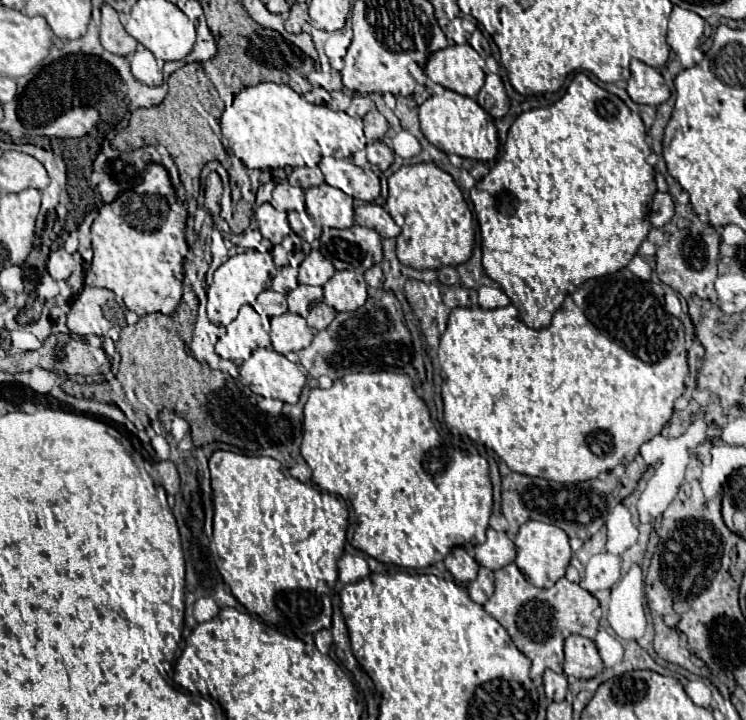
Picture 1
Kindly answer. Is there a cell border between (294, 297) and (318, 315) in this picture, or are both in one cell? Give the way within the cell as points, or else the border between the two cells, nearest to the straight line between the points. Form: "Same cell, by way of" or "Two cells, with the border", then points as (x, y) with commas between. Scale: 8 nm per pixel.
Two cells, with the border (306, 318), (309, 315), (309, 310), (311, 310), (313, 306), (316, 306), (317, 304), (320, 304), (322, 301), (324, 301)

